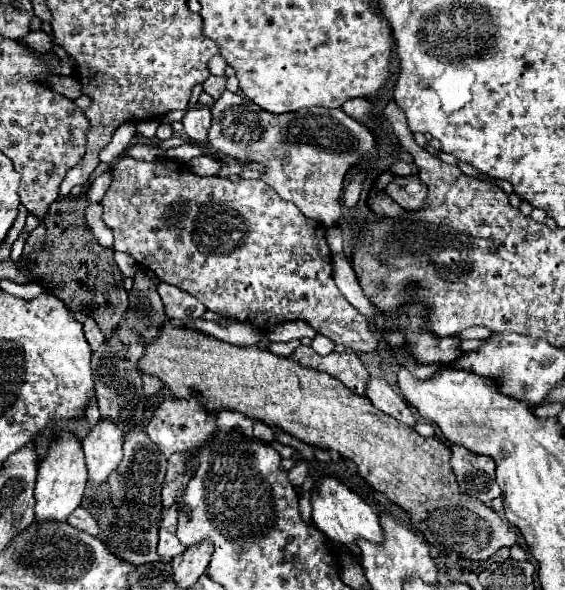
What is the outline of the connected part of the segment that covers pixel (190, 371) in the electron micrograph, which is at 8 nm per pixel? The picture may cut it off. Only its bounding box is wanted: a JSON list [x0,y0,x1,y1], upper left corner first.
[138,322,516,560]

